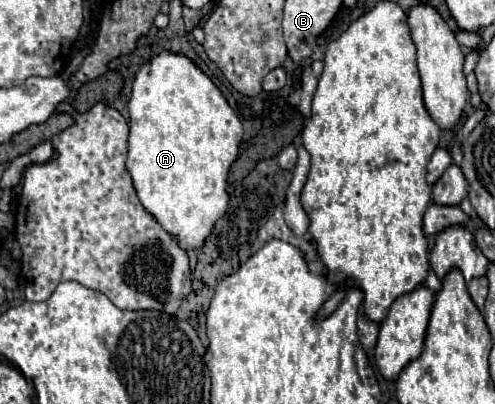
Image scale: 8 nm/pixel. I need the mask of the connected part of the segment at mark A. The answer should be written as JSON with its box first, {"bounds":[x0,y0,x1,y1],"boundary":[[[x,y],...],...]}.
{"bounds":[127,50,243,250],"boundary":[[[163,50],[159,52],[157,56],[153,56],[145,66],[141,66],[141,70],[137,72],[135,80],[133,80],[133,90],[131,90],[131,100],[129,100],[129,154],[127,154],[127,170],[133,178],[133,186],[137,190],[137,196],[141,200],[141,204],[145,206],[145,210],[149,214],[155,216],[155,220],[167,230],[171,232],[179,246],[185,248],[185,250],[191,250],[191,248],[201,248],[205,238],[211,234],[213,230],[213,224],[225,214],[227,210],[227,204],[229,204],[229,196],[225,192],[227,188],[227,174],[229,174],[229,168],[231,164],[235,162],[237,158],[237,152],[239,152],[239,144],[241,144],[241,138],[243,138],[243,126],[237,118],[237,114],[233,112],[233,108],[227,104],[225,96],[219,92],[219,88],[211,82],[211,78],[191,60],[187,58],[185,54],[181,52],[171,52],[171,50]]]}

